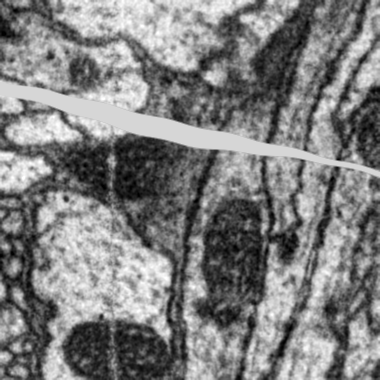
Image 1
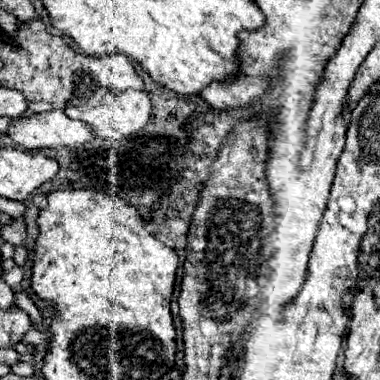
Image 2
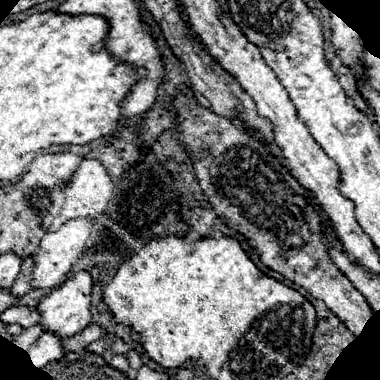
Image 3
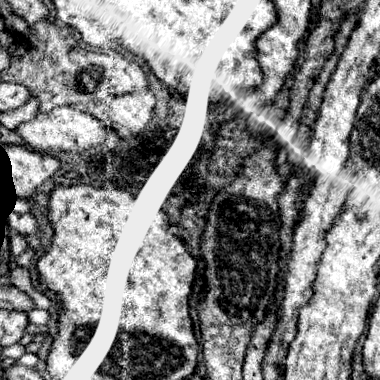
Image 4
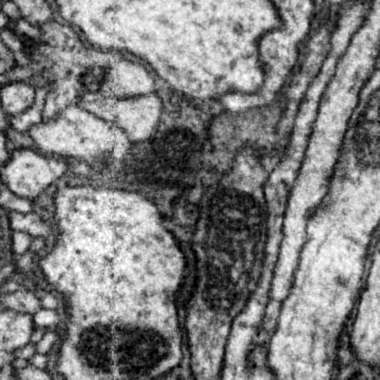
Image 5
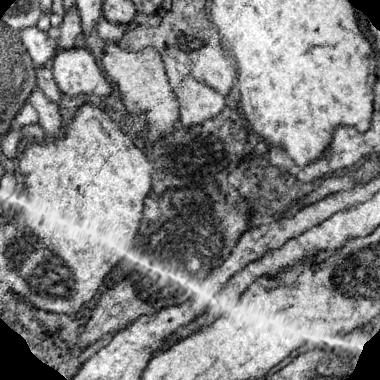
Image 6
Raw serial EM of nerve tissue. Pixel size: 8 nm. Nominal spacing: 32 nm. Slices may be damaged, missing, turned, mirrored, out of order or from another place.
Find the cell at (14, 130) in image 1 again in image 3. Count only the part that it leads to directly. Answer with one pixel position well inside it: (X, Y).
(59, 251)

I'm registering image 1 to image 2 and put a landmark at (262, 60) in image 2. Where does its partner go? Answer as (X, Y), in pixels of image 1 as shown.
(264, 45)

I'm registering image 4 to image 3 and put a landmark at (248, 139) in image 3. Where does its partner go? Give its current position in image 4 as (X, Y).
(278, 209)

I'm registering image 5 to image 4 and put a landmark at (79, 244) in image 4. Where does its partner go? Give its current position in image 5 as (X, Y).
(81, 243)

